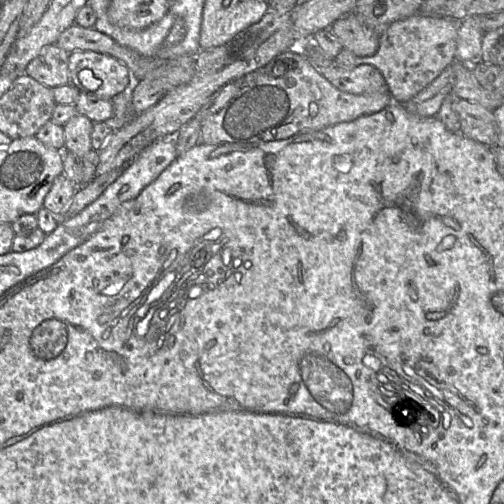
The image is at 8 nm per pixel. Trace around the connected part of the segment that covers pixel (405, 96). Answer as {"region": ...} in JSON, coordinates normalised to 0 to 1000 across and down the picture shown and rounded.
{"region":[[[833,24],[780,44],[752,71],[752,95],[740,111],[714,113],[683,97],[667,111],[669,129],[696,137],[718,127],[748,135],[762,153],[782,202],[802,206],[861,161],[905,115],[911,44]]]}

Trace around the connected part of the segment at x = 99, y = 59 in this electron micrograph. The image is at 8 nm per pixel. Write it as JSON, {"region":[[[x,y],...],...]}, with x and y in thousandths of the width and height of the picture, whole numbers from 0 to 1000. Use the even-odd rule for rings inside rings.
{"region":[[[187,101],[139,105],[135,133],[139,167],[157,181],[185,187],[198,196],[220,198],[224,190],[240,185],[266,159],[258,139],[244,123],[218,109]],[[165,137],[183,139],[188,153],[200,159],[196,175],[173,181],[173,175],[157,157],[157,145]]]}

